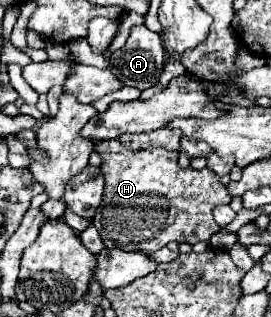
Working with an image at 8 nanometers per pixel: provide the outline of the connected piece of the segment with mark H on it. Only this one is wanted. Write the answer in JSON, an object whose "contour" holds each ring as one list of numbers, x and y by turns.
{"contour":[[115,139,95,145,95,151,103,159,101,171,105,175,105,195,93,217,93,225,107,249,117,247,153,253,171,241,191,245,209,241,211,235,221,229,213,221,213,207,227,205,231,195,211,169,181,169,177,163,179,151,131,151]]}

